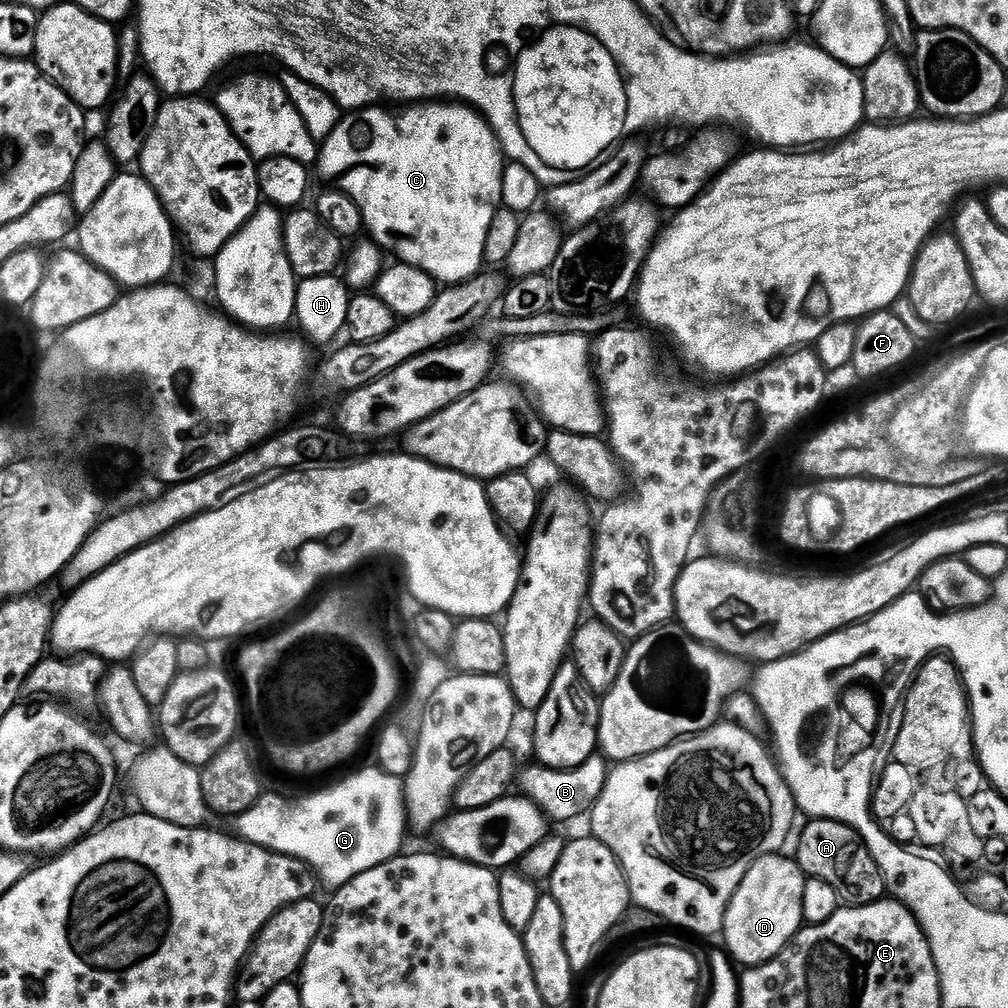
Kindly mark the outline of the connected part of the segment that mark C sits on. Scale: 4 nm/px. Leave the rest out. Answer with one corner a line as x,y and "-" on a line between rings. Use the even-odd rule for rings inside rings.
416,102
411,106
404,106
401,112
391,112
391,107
388,106
373,106
371,108
363,109
359,114
348,114
345,115
338,122
338,126
334,126
334,130
326,139
319,145
318,148
318,159
314,165
315,171
320,171
320,176
324,180
329,180
329,185
335,186
339,191
344,192
353,202
358,206
358,210
362,210
362,218
364,219
364,227
367,235
371,239
375,240
381,248
384,249
385,253
391,254
392,252
396,255
395,259
402,264
409,264
414,266
418,270
422,270
426,274
430,274
432,279
439,282
444,286
451,286
453,284
463,284
466,280
471,280
473,276
481,275
482,269
485,267
484,262
484,251
486,250
486,230
490,230
490,222
494,222
494,214
502,206
502,178
504,177
504,170
506,167
506,157
501,149
500,141
497,140
496,136
492,133
492,128
488,125
488,121
476,111
475,108
463,103
463,102

